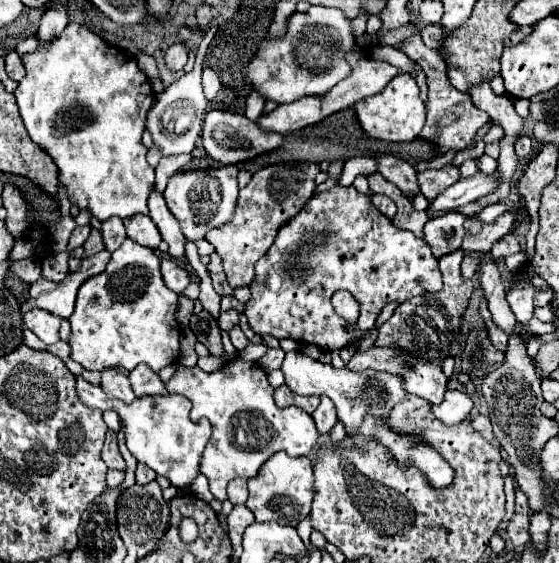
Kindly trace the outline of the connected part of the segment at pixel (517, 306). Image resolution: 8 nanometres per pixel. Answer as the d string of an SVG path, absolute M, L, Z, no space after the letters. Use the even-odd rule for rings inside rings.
M514 272L510 278L510 290L508 290L508 304L512 312L516 314L516 320L520 324L526 324L533 317L534 298L540 290L532 284L522 286L520 284L520 272Z

